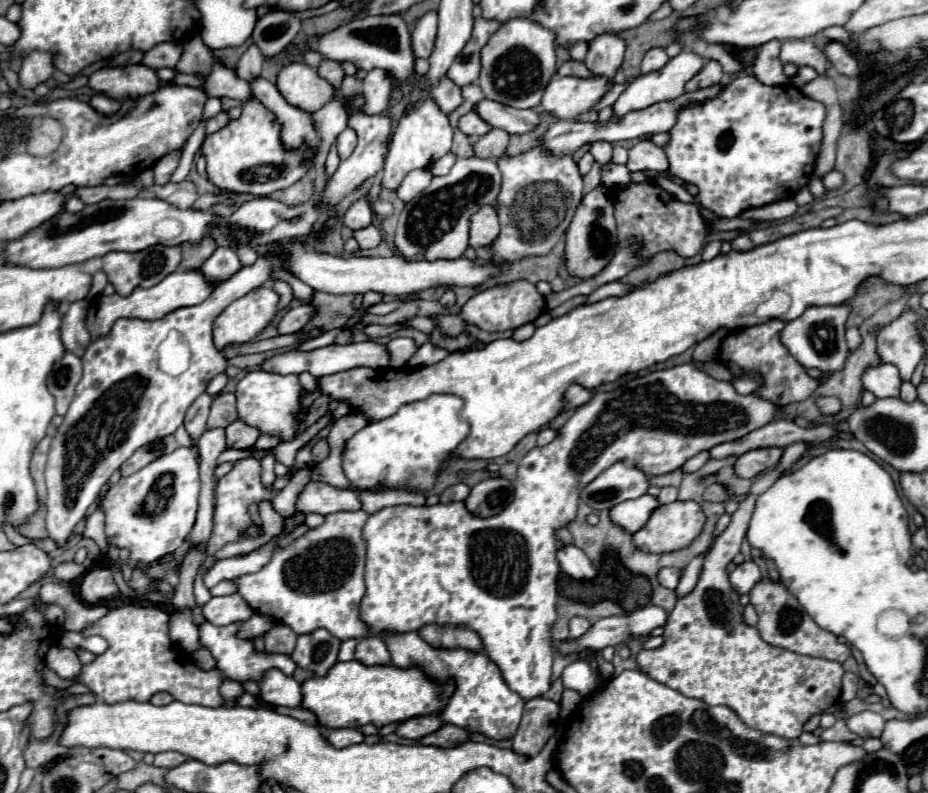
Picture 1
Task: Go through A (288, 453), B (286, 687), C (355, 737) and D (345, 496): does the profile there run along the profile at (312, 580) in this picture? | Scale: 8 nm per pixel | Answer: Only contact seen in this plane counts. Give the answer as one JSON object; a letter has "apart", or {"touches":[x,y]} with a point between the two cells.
{"A":"apart","B":"apart","C":"apart","D":{"touches":[343,511]}}

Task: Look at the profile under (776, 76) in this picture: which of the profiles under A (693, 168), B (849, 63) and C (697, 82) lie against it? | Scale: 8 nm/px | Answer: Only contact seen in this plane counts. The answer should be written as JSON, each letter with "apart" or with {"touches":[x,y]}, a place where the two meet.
{"A":{"touches":[765,83]},"B":"apart","C":"apart"}

